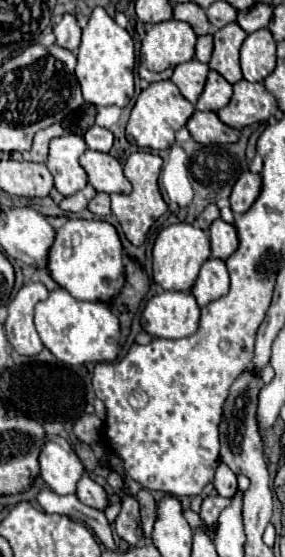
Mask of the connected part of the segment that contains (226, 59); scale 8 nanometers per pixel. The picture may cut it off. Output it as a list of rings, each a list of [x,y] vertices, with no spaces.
[[[231,22],[221,30],[217,30],[213,38],[215,38],[215,50],[209,68],[219,72],[229,84],[239,82],[243,78],[239,66],[239,48],[247,38],[245,30],[237,22]]]

